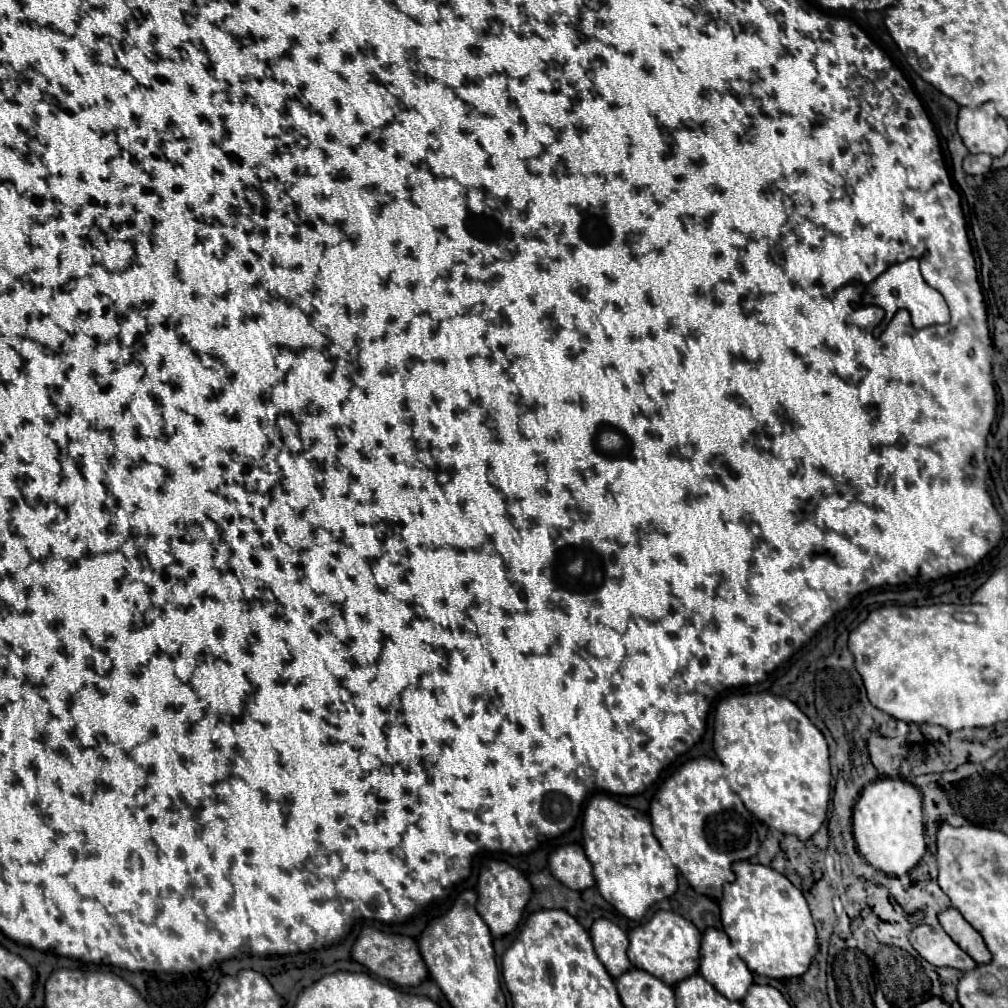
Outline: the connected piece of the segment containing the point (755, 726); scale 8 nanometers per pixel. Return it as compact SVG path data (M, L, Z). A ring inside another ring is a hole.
M770 692L728 696L718 704L714 716L714 752L712 760L720 760L726 766L728 786L758 820L780 834L794 834L800 840L808 840L818 832L830 802L830 752L822 732L794 702Z

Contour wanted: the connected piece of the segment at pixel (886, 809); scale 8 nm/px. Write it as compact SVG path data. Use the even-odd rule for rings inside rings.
M878 778L874 784L868 784L854 806L852 823L853 837L860 856L864 856L870 866L888 876L902 876L910 872L926 852L922 794L906 780Z

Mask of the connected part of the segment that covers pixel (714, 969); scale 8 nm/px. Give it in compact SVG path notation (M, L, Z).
M708 928L702 936L700 974L722 996L734 1002L740 1002L752 984L752 972L732 950L726 932L714 928Z

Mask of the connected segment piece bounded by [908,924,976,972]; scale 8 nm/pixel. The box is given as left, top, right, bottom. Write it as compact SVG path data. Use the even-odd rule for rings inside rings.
M922 924L916 926L908 938L914 950L934 966L948 966L960 972L976 968L976 962L966 952L962 952L960 946L942 928Z

